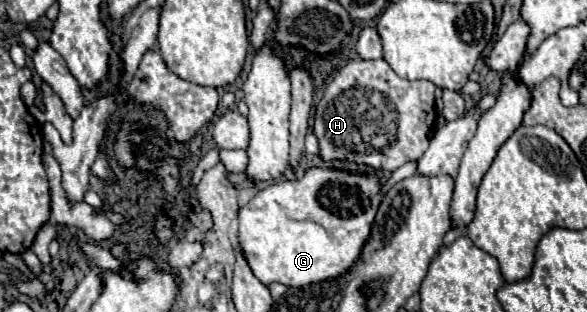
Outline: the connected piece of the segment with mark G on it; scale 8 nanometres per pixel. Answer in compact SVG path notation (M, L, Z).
M306 168L302 178L290 182L282 180L260 190L246 206L238 210L238 242L240 248L262 284L280 282L284 286L300 288L314 282L334 280L352 270L362 254L364 244L370 240L374 216L384 200L380 172L360 174L340 168Z

